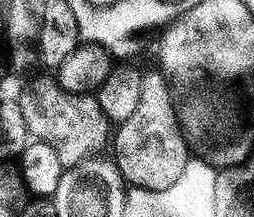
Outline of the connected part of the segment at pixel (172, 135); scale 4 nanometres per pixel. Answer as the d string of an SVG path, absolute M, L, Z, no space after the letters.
M162 71L143 72L141 78L141 98L132 116L117 125L113 132L115 153L113 159L124 181L132 188L145 190L165 190L185 174L189 159L187 140L177 111L177 100L173 89Z

